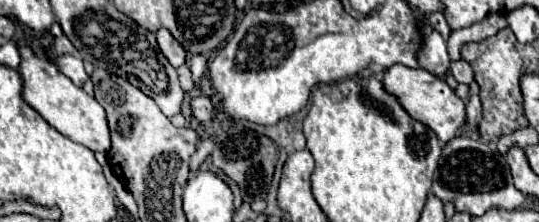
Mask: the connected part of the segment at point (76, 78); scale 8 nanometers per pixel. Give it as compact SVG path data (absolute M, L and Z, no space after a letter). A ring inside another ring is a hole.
M59 55L55 59L55 63L57 63L59 71L63 75L67 75L77 87L83 87L83 83L87 81L87 73L83 69L83 59L79 59L75 55Z

